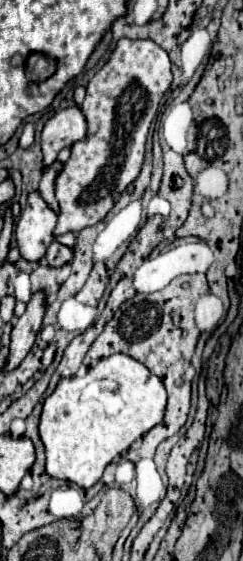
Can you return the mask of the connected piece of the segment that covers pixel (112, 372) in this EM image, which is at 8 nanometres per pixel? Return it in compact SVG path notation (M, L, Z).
M129 355L103 357L95 367L87 369L83 377L73 375L61 379L55 391L45 399L39 423L39 437L47 451L47 473L55 479L77 483L83 489L93 487L101 479L103 469L115 457L123 455L135 439L143 437L149 429L153 429L157 423L163 421L165 405L167 393L161 379L153 375L143 363L135 361Z

